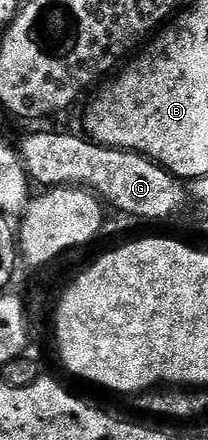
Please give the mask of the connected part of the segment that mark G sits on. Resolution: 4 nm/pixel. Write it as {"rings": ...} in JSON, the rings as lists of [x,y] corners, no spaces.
{"rings":[[[34,131],[31,135],[24,136],[22,143],[17,144],[20,166],[37,186],[39,183],[39,188],[83,188],[94,192],[103,204],[110,206],[111,203],[116,210],[123,211],[126,215],[135,215],[138,218],[135,220],[138,221],[169,220],[166,218],[176,214],[181,209],[182,202],[187,202],[187,192],[178,176],[165,171],[159,163],[153,163],[147,155],[142,155],[139,151],[124,151],[120,147],[105,147],[103,143],[95,143],[93,139],[79,135],[69,135],[66,131]]]}

